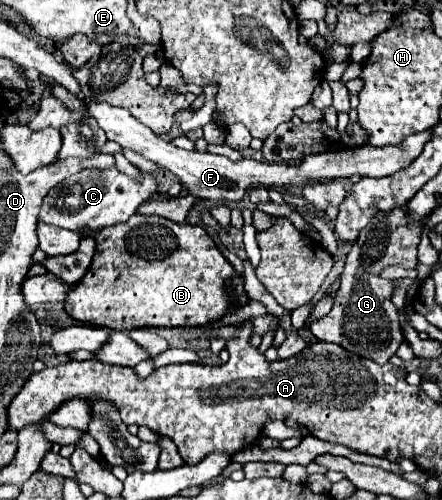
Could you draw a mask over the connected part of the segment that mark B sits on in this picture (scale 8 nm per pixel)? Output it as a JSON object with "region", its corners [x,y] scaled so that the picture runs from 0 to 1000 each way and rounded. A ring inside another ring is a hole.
{"region":[[[299,430],[285,446],[258,450],[253,458],[226,458],[226,466],[217,466],[217,514],[208,518],[199,546],[190,550],[190,562],[181,562],[181,570],[172,570],[172,578],[158,574],[149,602],[145,602],[145,618],[154,630],[163,630],[172,642],[181,646],[199,646],[213,654],[240,654],[240,658],[262,658],[262,662],[294,662],[294,658],[317,658],[317,654],[462,654],[475,642],[498,638],[516,618],[520,618],[520,594],[511,590],[511,562],[520,562],[538,590],[543,602],[557,602],[552,594],[552,558],[543,550],[534,550],[534,542],[525,538],[525,530],[502,514],[502,506],[489,498],[484,482],[471,474],[471,466],[457,454],[439,454],[439,450],[403,450],[394,442],[380,442],[371,434],[357,430]]]}

